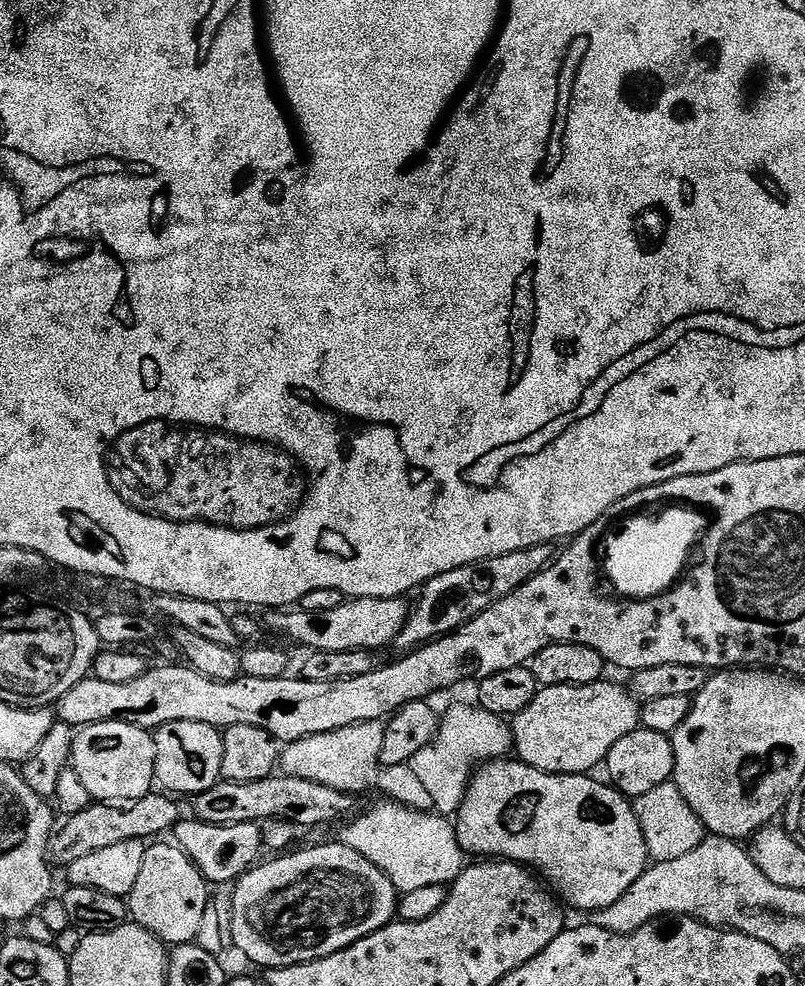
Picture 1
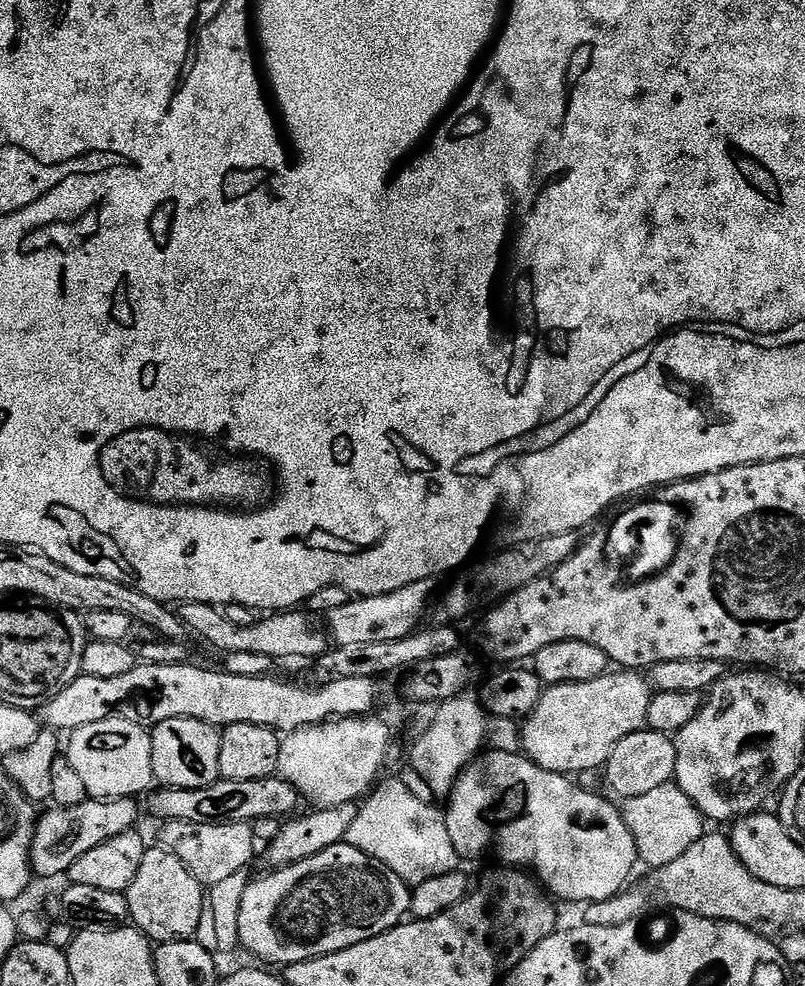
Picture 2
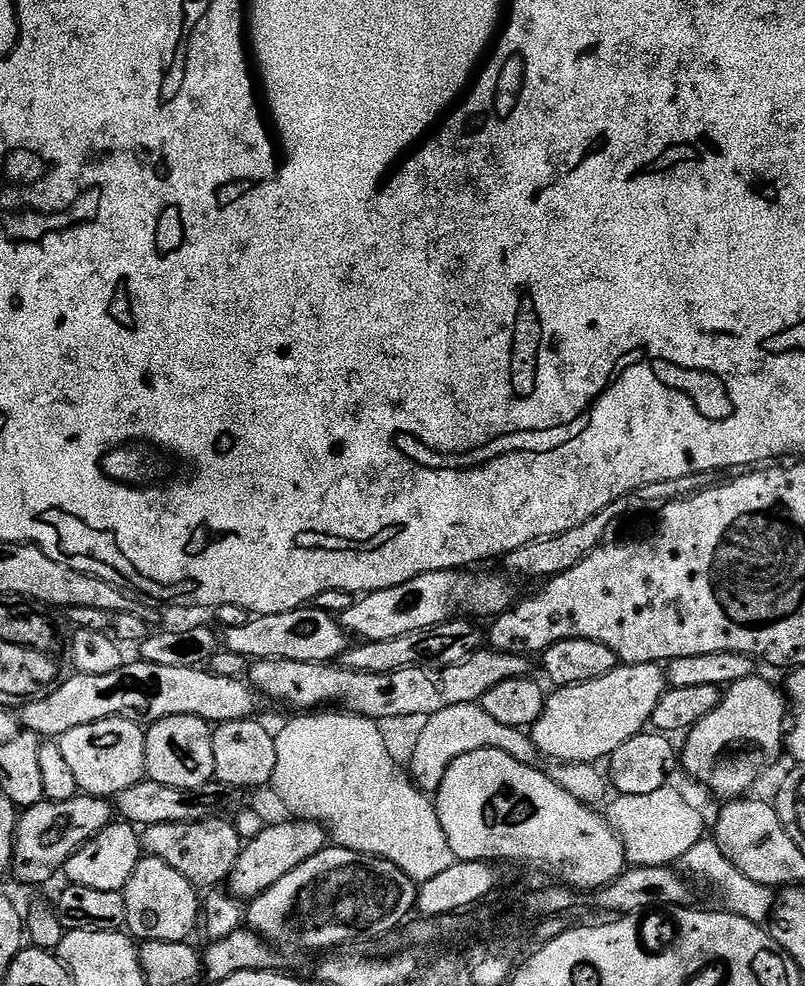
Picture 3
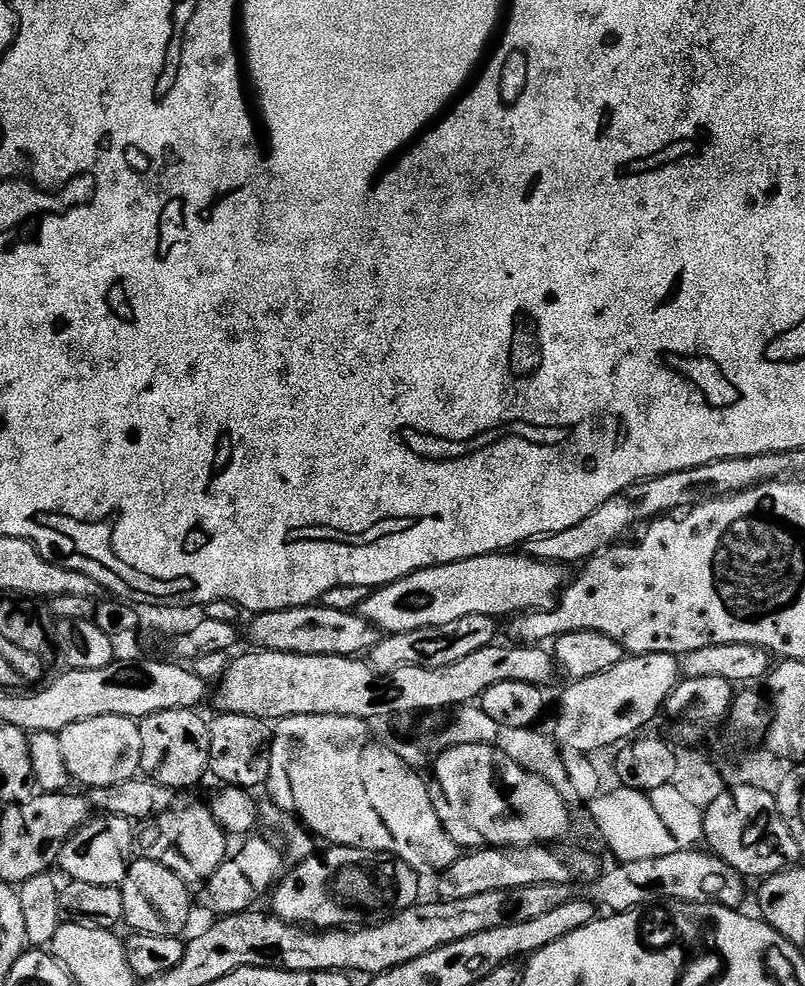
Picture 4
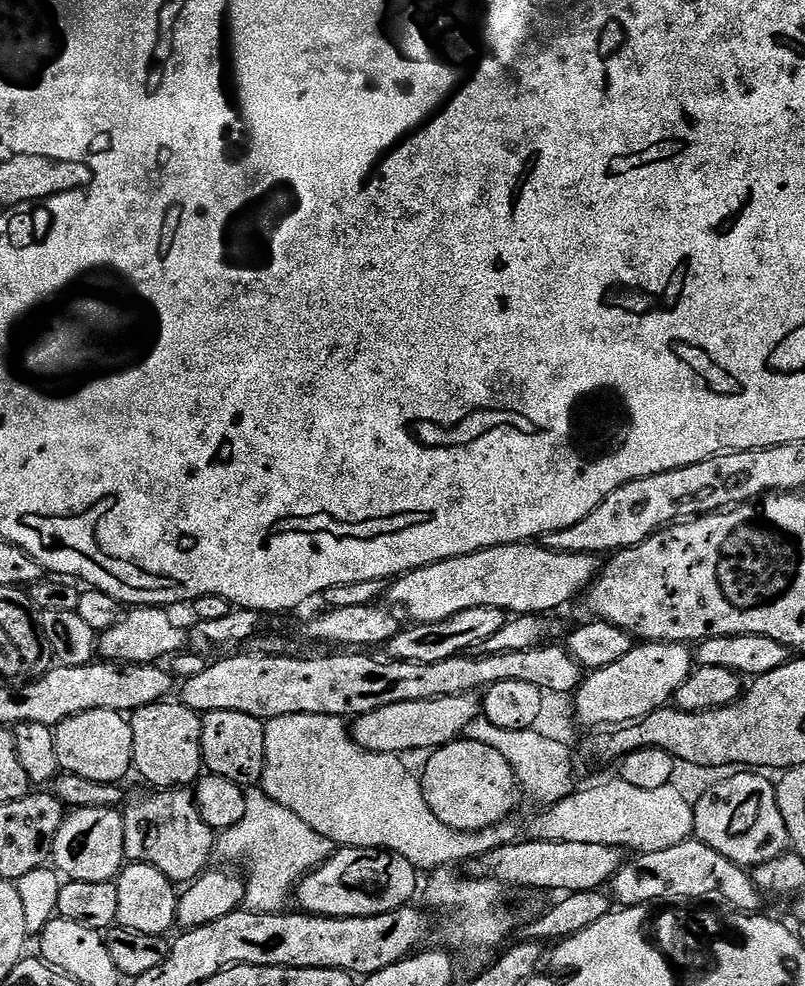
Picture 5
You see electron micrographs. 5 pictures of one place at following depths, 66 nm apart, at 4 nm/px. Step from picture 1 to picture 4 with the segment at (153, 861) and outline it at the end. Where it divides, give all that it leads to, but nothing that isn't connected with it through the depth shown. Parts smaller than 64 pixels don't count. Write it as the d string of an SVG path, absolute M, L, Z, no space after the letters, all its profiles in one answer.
M133 859L128 866L128 873L120 888L124 903L124 924L133 933L142 935L160 935L183 937L184 927L192 916L192 896L189 885L184 883L174 870L166 870L153 860Z

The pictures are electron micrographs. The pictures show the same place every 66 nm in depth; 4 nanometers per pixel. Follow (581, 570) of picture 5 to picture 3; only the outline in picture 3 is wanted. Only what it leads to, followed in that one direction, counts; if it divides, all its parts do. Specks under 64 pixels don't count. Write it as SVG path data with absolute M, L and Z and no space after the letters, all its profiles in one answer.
M480 570L431 572L410 578L410 582L402 582L402 586L390 586L386 590L361 595L353 599L350 610L339 613L340 625L361 641L382 642L386 638L398 638L407 632L445 624L461 614L495 618L513 607L513 581L507 575L499 571L476 571Z

